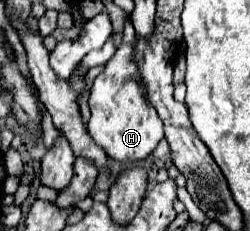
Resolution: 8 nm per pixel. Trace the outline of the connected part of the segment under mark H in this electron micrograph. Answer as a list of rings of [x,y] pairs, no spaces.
[[[130,17],[125,21],[123,41],[117,53],[105,63],[101,75],[95,77],[91,95],[89,95],[89,135],[97,145],[105,149],[105,153],[115,161],[143,161],[147,155],[153,153],[157,143],[163,139],[163,123],[149,105],[145,97],[145,85],[141,81],[139,67],[135,63],[135,29],[131,27]]]

